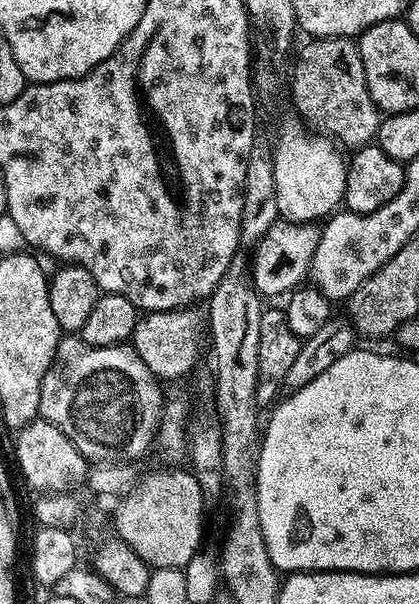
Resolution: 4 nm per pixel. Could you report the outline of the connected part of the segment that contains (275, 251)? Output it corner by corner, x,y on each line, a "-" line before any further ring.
279,219
274,223
251,255
253,286
262,298
277,297
280,293
288,295
308,278
311,259
315,255
315,247
319,247
320,238
321,225
311,221

